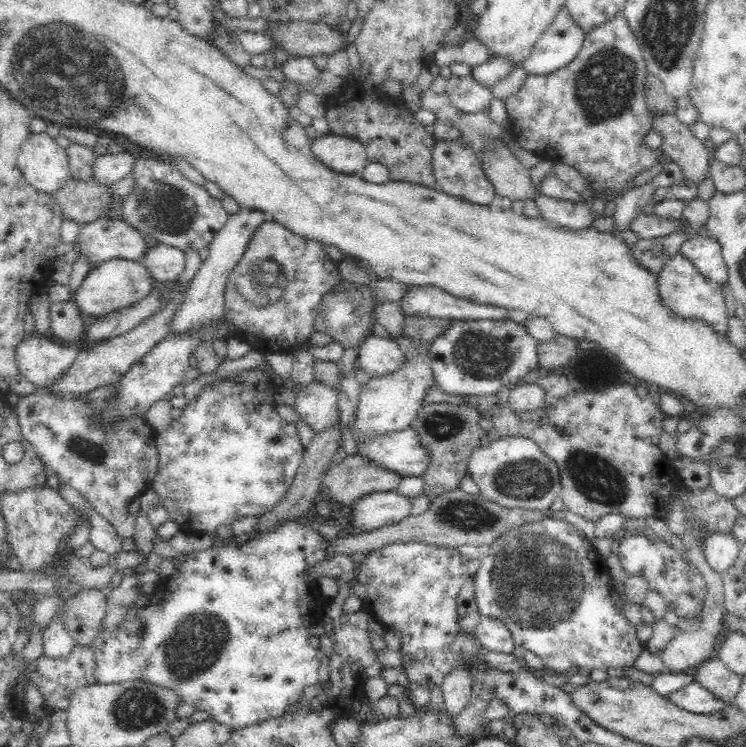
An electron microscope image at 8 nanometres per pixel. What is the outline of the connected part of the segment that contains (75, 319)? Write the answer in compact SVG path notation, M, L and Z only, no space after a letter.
M71 298L50 305L50 333L59 340L62 338L69 343L78 336L82 338L85 328L81 312Z

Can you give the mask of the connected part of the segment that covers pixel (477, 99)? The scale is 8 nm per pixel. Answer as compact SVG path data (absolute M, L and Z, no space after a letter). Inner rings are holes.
M451 75L444 93L456 108L466 114L487 111L493 99L491 88L478 84L471 75Z

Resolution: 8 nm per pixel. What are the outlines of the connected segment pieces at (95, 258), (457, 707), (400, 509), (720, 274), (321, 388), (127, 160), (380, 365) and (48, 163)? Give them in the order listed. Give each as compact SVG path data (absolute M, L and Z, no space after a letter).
M96 218L88 223L80 224L79 244L82 254L93 266L112 258L139 262L147 251L144 235L120 218Z
M463 667L452 670L441 687L445 712L449 716L458 716L472 696L472 676Z
M374 491L358 498L353 505L353 524L362 532L402 522L412 516L412 499L398 491Z
M696 236L692 240L686 240L680 252L696 265L711 284L722 285L727 282L728 265L717 240Z
M315 381L295 389L295 410L314 434L328 431L340 423L337 389Z
M128 151L98 155L91 166L91 178L102 186L114 185L121 178L131 174L134 159Z
M369 334L360 344L357 359L371 376L383 377L406 364L406 355L396 340Z
M45 132L31 133L17 153L20 170L30 185L53 195L71 178L69 156L55 138Z

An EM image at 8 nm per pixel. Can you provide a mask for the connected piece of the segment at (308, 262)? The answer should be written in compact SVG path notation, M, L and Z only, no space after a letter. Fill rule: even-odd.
M270 219L254 232L244 256L229 276L225 290L224 314L234 325L236 336L252 349L264 355L276 351L291 352L304 345L314 334L322 297L343 280L338 262L328 255L322 245L321 242L294 234L288 227Z

